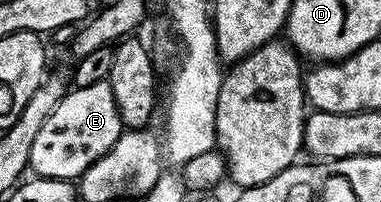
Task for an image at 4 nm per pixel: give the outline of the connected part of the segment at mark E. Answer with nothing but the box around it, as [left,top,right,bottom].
[28,80,121,179]

